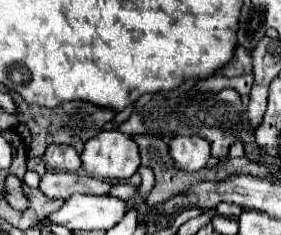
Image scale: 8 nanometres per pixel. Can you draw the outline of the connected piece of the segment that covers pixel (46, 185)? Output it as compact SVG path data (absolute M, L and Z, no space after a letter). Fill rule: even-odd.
M48 170L40 178L40 190L48 198L70 198L72 194L108 194L112 188L110 182L102 182L92 176L74 174L74 172L52 172Z

